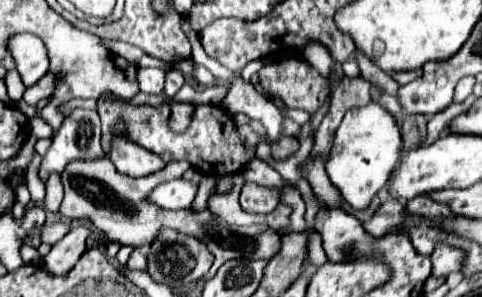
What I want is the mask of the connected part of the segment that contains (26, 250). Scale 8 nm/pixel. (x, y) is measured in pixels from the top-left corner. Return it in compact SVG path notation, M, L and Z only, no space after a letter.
M24 244L20 248L20 256L22 256L22 260L26 264L38 264L40 262L40 254L38 254L38 250L32 244Z

